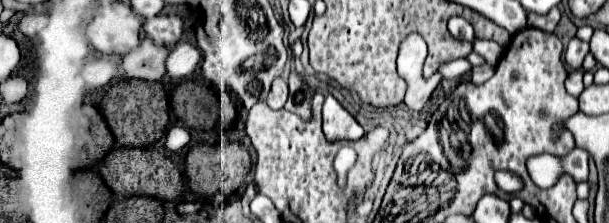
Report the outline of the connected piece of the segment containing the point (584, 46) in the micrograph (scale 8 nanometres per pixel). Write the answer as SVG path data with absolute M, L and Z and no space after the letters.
M571 38L567 48L565 48L565 64L569 68L575 68L575 70L581 68L583 58L585 58L587 52L589 52L589 44L587 42L583 42L579 38Z

